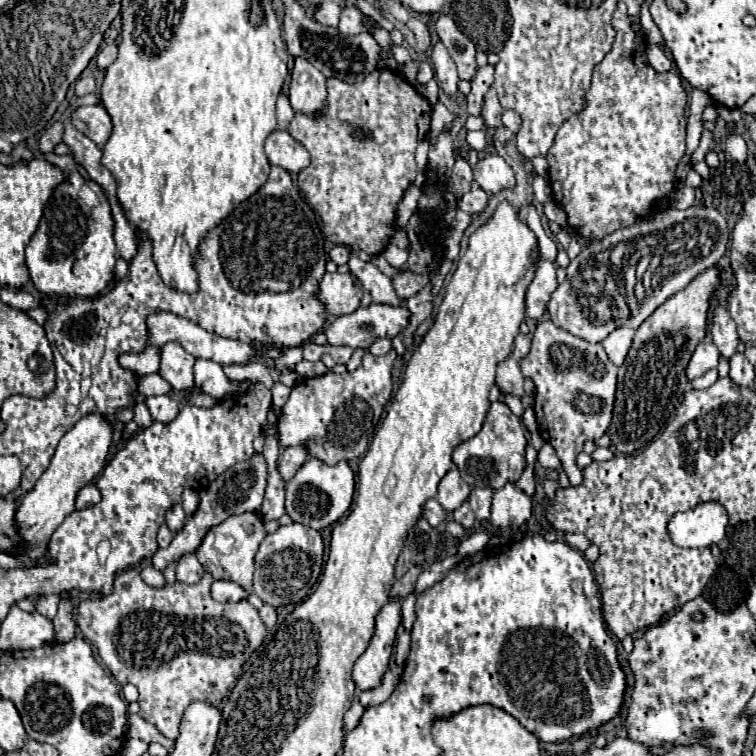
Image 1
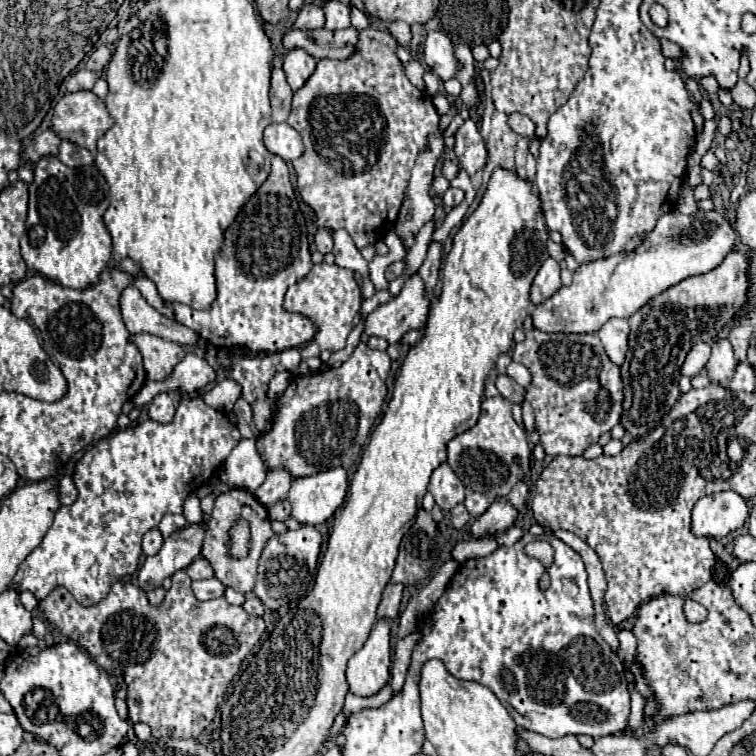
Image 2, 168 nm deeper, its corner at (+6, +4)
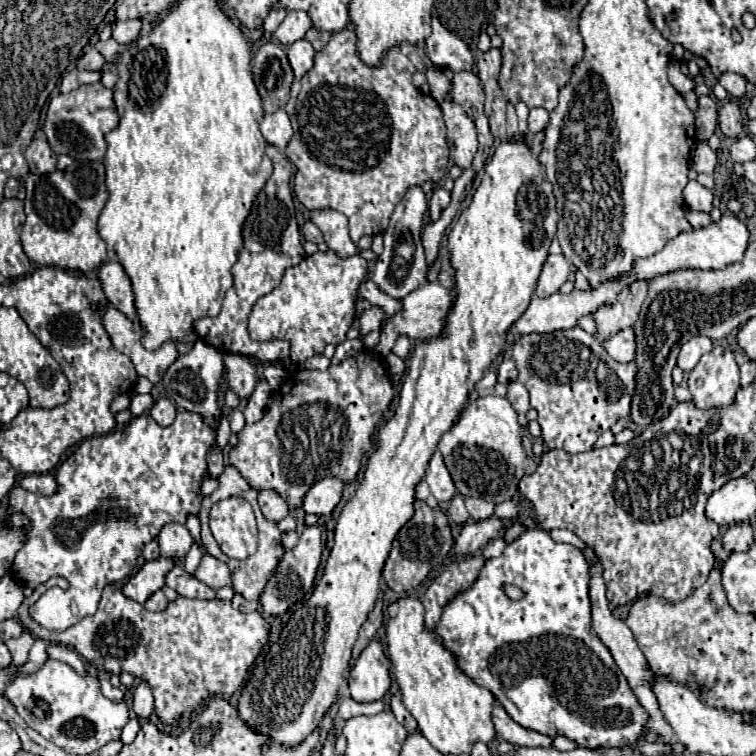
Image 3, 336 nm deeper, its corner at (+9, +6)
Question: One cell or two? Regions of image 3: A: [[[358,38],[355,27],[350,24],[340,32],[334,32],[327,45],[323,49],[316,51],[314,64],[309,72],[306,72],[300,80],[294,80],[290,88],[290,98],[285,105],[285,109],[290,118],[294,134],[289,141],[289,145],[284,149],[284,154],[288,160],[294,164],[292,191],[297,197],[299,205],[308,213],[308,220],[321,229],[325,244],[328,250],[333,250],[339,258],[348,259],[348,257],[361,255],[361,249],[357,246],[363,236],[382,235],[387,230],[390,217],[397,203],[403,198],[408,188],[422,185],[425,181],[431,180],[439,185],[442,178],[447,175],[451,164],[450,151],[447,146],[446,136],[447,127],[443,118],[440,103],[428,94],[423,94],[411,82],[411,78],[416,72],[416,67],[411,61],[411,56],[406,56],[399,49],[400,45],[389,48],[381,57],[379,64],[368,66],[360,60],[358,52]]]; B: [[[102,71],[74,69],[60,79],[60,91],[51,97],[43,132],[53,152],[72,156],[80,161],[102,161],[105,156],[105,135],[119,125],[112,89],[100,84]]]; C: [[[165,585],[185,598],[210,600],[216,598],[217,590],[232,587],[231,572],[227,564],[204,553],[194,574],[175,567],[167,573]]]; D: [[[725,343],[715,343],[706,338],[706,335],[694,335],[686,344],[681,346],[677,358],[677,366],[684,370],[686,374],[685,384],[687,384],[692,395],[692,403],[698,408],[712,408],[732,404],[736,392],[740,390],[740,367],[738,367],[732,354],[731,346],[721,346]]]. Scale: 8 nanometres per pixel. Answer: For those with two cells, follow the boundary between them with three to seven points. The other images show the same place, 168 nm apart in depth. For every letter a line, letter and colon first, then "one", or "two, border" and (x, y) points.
A: two, border (308, 213), (313, 209), (328, 208), (340, 211), (347, 218), (349, 236), (355, 242)
B: two, border (99, 82), (85, 83), (71, 91), (59, 92)
C: two, border (193, 575), (207, 586), (213, 587), (216, 590)
D: two, border (715, 343), (700, 358), (686, 374)

